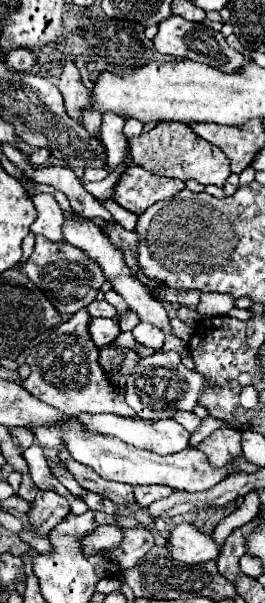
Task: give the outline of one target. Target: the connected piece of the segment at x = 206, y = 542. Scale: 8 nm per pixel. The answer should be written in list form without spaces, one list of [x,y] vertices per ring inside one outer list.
[[[190,522],[176,526],[168,534],[168,548],[174,560],[186,562],[186,564],[202,564],[202,562],[214,560],[218,558],[218,552],[220,552],[220,544],[214,540],[214,536],[200,532]]]

